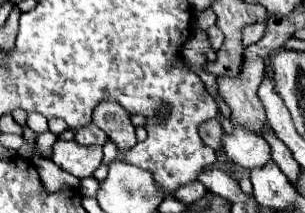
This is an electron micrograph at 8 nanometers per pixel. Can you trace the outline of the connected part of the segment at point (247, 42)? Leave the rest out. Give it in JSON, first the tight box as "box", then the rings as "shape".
{"box":[242,23,266,47],"shape":[[[254,23],[246,26],[242,31],[245,31],[245,36],[242,38],[243,45],[248,47],[259,41],[266,31],[266,23]]]}

